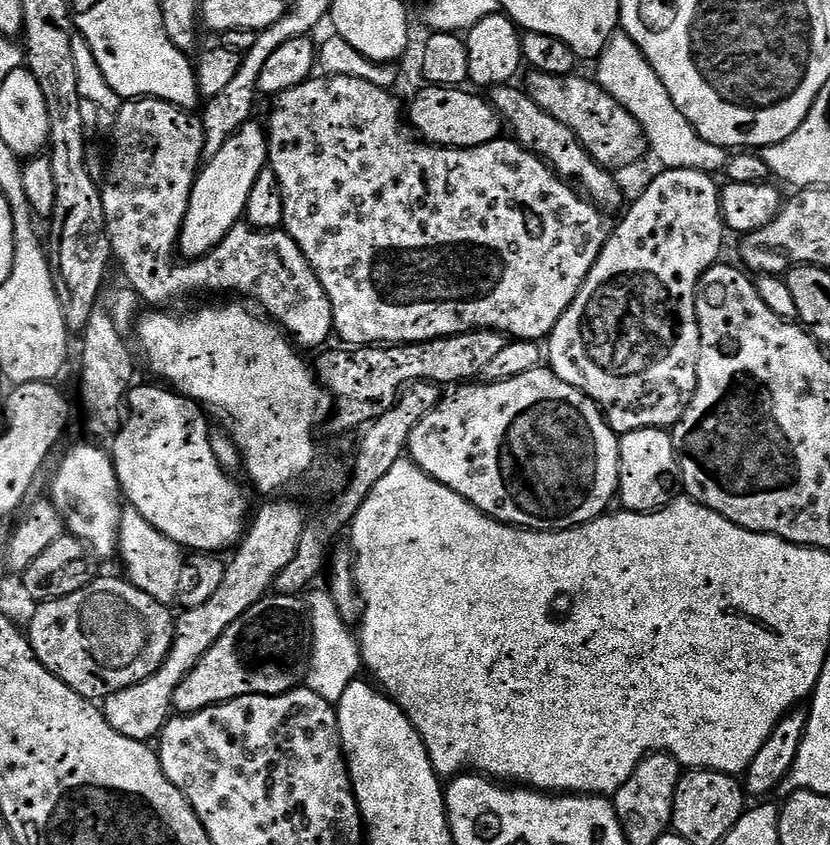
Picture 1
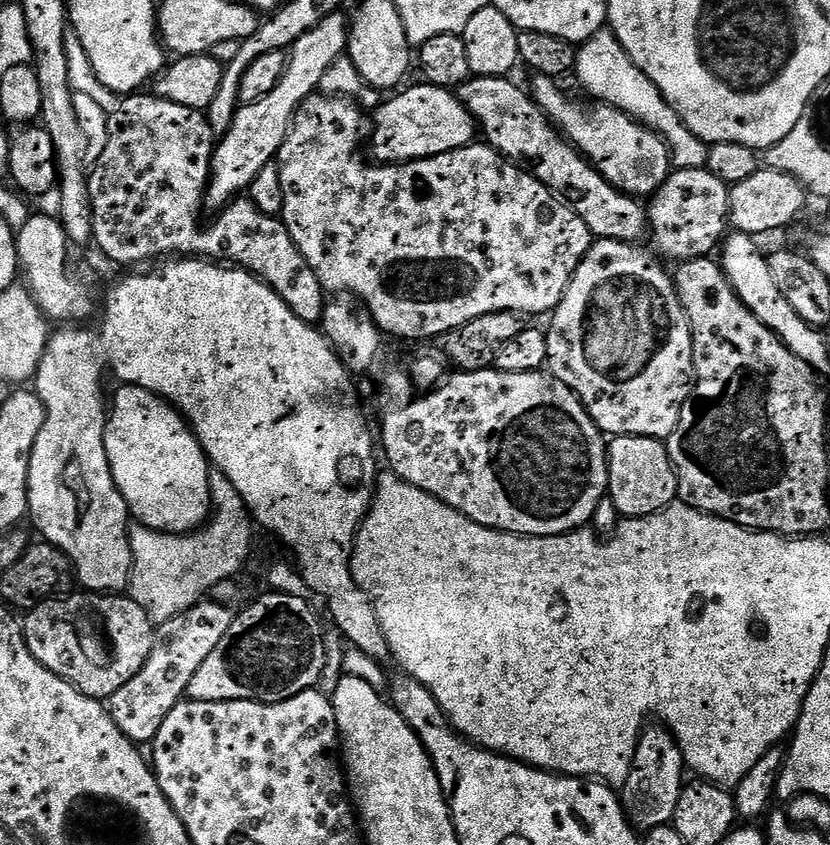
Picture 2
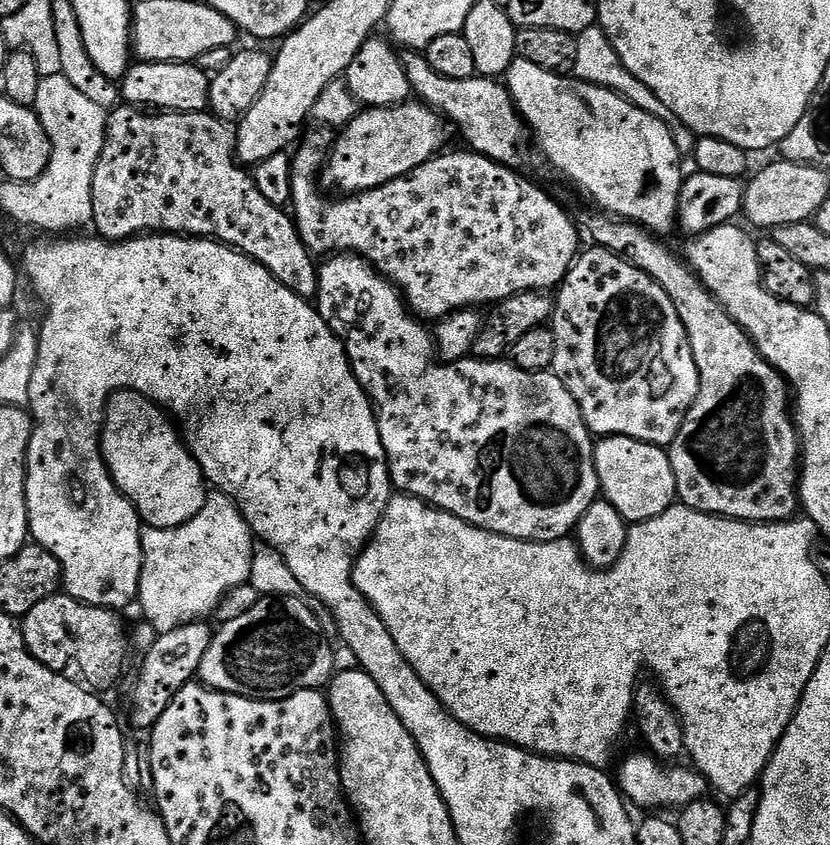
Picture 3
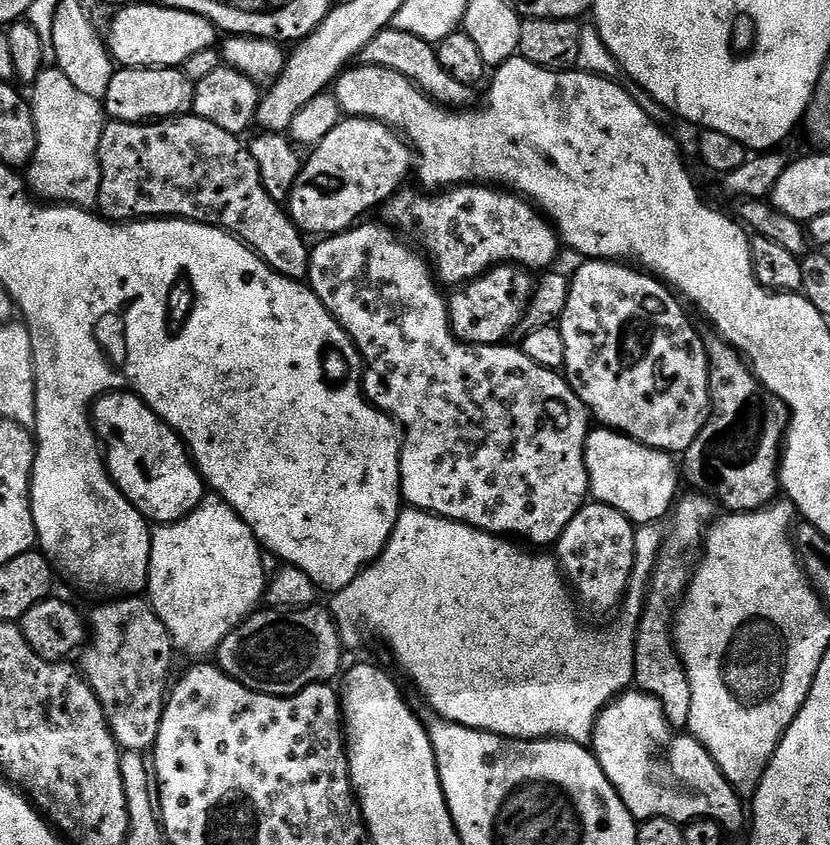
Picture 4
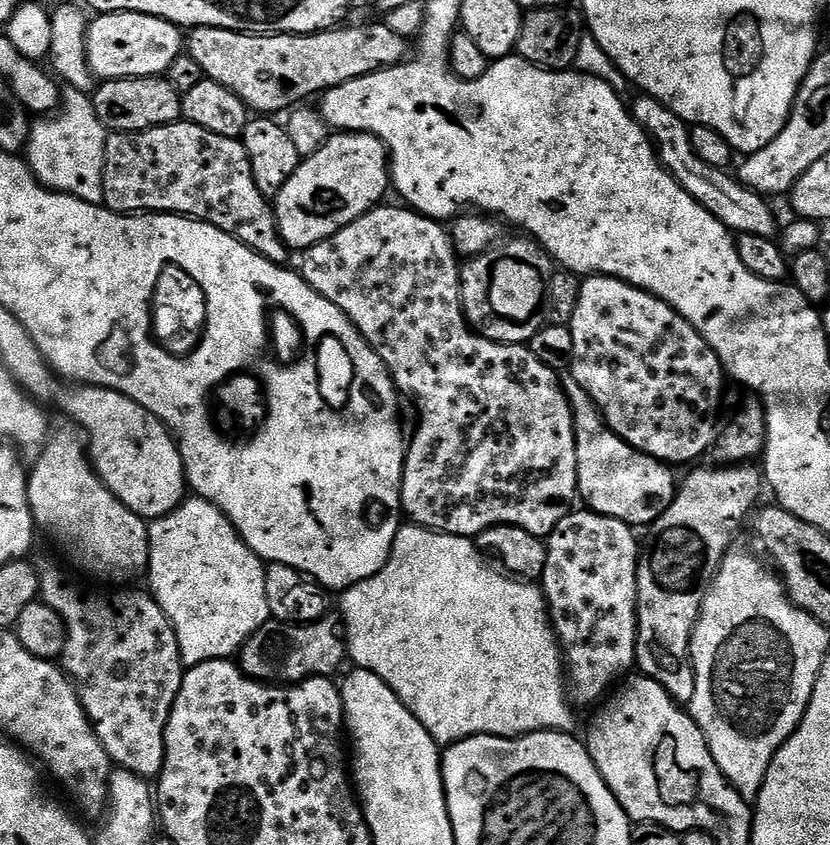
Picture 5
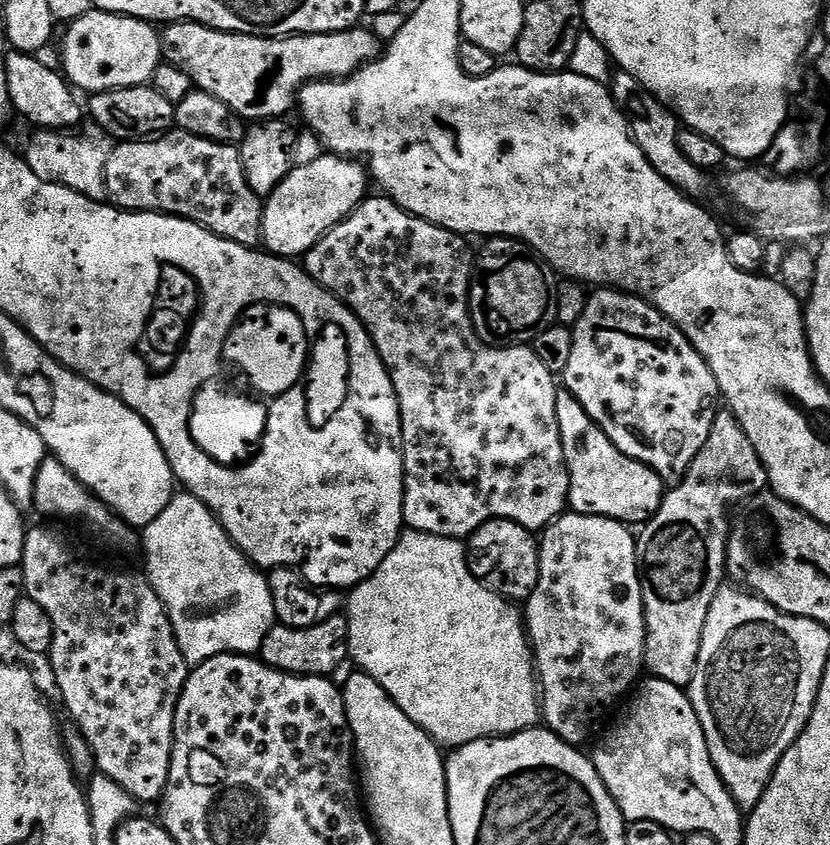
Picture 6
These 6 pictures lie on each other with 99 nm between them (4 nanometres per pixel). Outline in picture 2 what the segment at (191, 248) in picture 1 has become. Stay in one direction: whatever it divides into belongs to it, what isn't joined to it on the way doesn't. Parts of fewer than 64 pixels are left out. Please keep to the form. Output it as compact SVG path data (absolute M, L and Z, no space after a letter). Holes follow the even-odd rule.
M337 14L318 22L318 26L314 26L314 30L302 34L302 38L298 38L298 42L292 45L288 57L288 69L282 74L282 82L278 82L278 86L274 86L274 90L270 90L270 94L266 94L266 98L253 104L243 105L238 109L230 130L225 136L219 137L216 151L212 154L212 174L206 193L206 204L209 209L223 210L227 208L243 193L240 192L243 188L244 191L251 189L254 178L258 174L258 170L262 170L262 166L273 163L279 157L284 139L292 128L292 115L296 113L298 106L307 96L313 95L319 89L322 74L330 69L336 59L345 55L349 31L350 20L349 17L344 17L344 14Z

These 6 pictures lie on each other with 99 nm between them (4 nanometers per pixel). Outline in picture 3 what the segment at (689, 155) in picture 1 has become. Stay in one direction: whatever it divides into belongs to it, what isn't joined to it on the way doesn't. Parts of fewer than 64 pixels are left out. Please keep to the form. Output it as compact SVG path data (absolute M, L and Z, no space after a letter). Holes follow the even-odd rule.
M593 26L582 30L576 36L576 41L578 42L578 54L574 58L575 79L585 80L588 84L596 84L600 88L609 88L610 91L625 96L631 104L638 106L638 110L646 110L646 114L658 118L671 127L674 142L680 148L681 153L688 154L695 149L697 137L694 133L682 121L676 119L676 115L660 101L658 94L654 94L654 90L642 86L642 82L638 82L638 78L634 78L634 74L630 74L630 70L626 70L626 66L622 66L622 58L618 58L610 38L605 34L603 28Z

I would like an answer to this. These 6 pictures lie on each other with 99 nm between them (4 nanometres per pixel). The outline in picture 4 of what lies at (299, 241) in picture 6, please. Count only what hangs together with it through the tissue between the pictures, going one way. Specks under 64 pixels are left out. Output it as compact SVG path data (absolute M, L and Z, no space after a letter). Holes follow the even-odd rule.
M348 116L337 122L320 144L311 149L312 157L303 161L298 182L290 194L286 211L297 228L309 237L327 238L338 232L347 232L371 208L379 209L405 187L404 179L414 168L414 152L407 139L397 129L388 127L381 120L367 120L365 116Z

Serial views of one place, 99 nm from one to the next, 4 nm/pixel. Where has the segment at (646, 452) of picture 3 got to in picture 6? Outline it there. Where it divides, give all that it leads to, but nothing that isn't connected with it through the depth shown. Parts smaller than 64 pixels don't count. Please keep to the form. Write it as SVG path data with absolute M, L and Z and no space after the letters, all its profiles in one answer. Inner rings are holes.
M563 386L556 389L556 409L564 465L568 468L568 508L587 516L605 516L629 526L647 524L664 501L666 485L660 475L650 470L650 466L622 454Z

